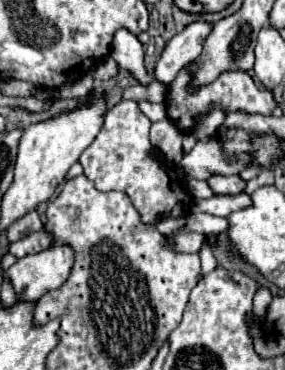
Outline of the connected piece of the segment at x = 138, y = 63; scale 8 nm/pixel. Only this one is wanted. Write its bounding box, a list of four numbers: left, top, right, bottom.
[110,28,154,84]

